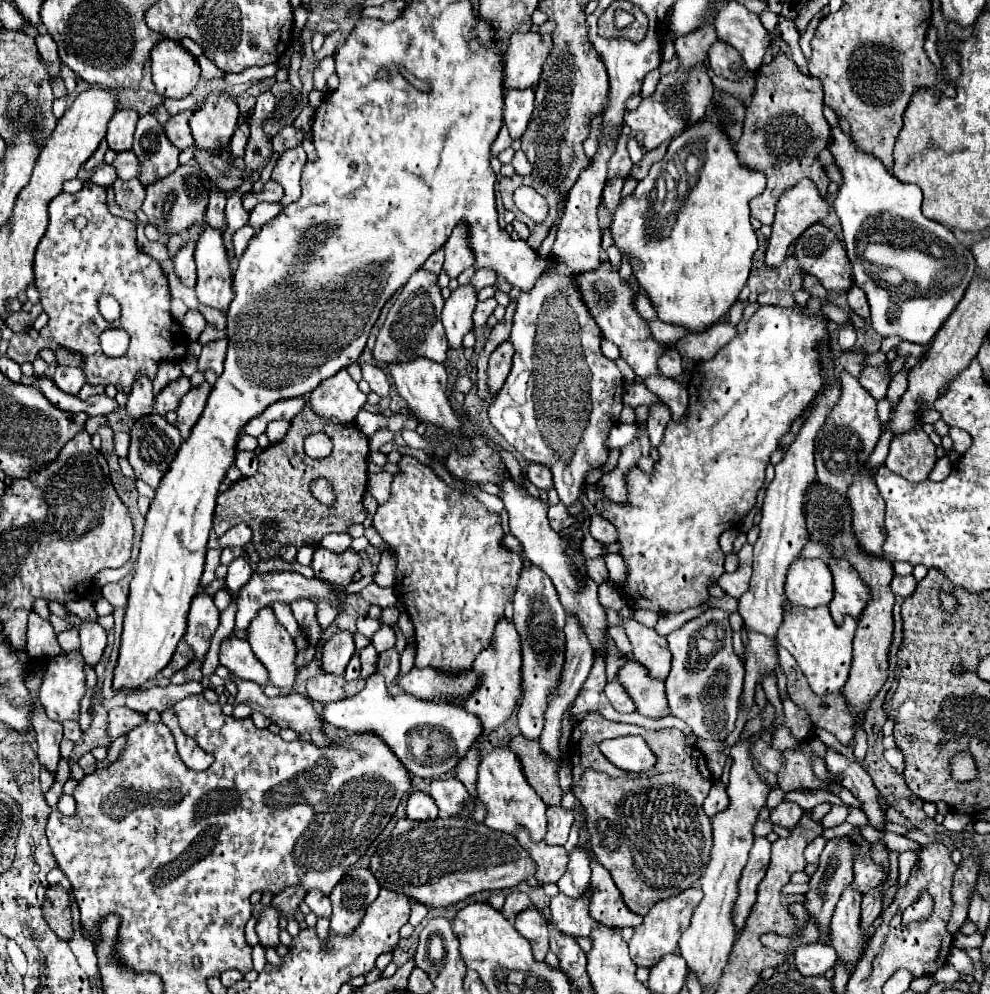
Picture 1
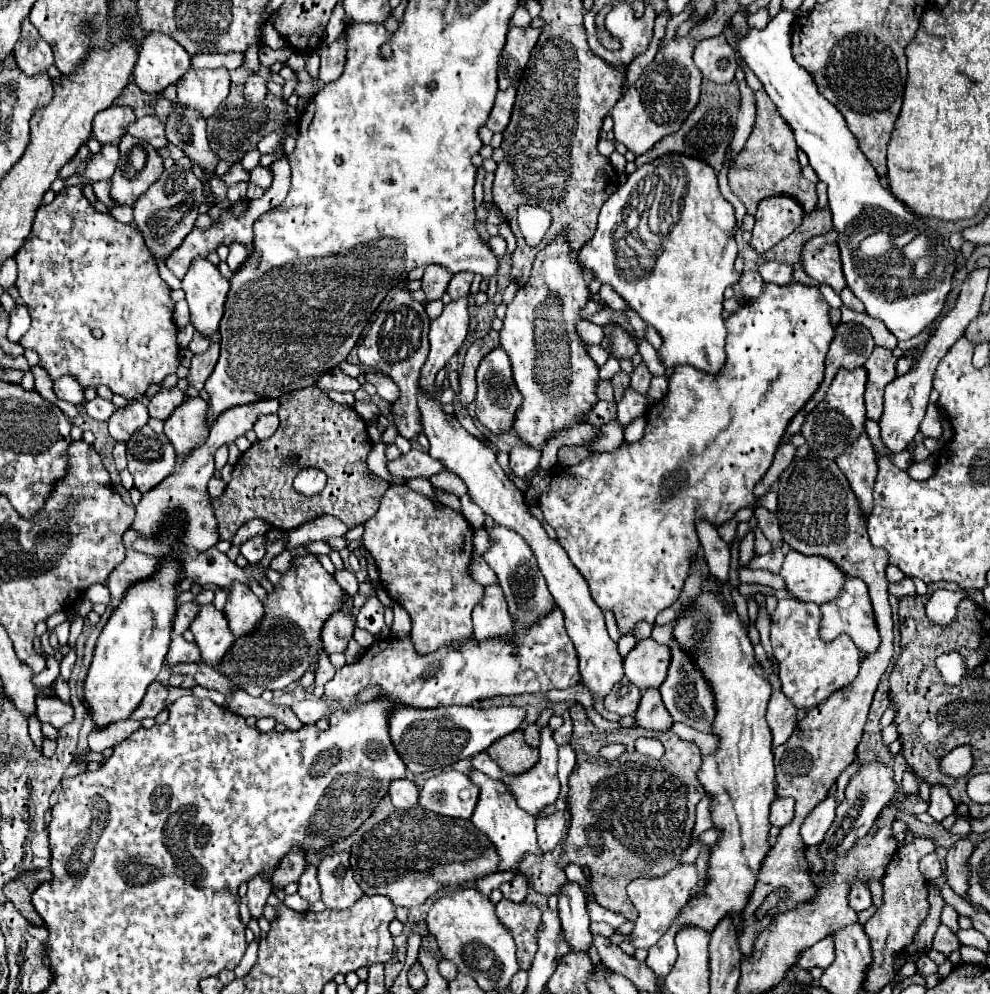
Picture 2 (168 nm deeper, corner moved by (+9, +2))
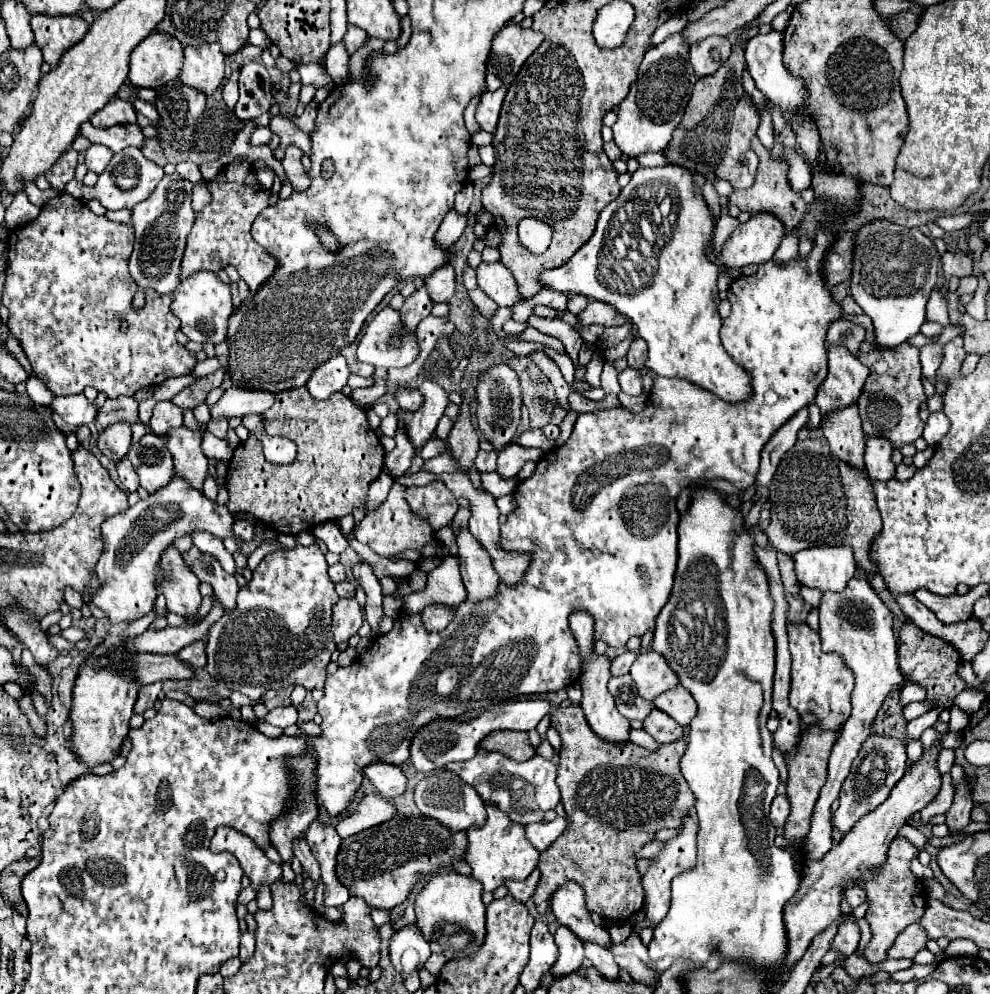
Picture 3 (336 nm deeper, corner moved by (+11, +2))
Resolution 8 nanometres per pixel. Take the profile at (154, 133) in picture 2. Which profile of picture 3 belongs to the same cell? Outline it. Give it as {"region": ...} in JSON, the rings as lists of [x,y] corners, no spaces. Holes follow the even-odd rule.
{"region":[[[85,122],[81,126],[81,134],[85,138],[89,138],[93,144],[103,144],[109,146],[113,152],[121,152],[127,146],[137,146],[143,148],[145,144],[145,134],[141,132],[141,128],[137,124],[117,124],[113,128],[93,128],[91,122]]]}

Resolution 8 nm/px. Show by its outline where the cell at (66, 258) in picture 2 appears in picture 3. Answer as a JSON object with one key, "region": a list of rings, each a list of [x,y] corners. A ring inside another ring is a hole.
{"region":[[[61,192],[59,196],[51,198],[41,214],[25,224],[23,228],[15,228],[9,232],[9,240],[7,240],[7,250],[9,250],[9,268],[7,268],[7,282],[5,282],[5,290],[3,290],[3,306],[9,310],[9,330],[11,334],[19,340],[23,352],[27,354],[31,366],[33,366],[33,372],[39,380],[45,382],[45,386],[55,394],[55,396],[67,396],[67,394],[79,394],[83,392],[87,386],[93,386],[97,388],[99,392],[105,392],[109,398],[119,398],[119,396],[133,396],[139,388],[145,388],[145,386],[157,386],[161,384],[163,380],[167,378],[173,378],[173,376],[185,376],[193,370],[195,366],[195,354],[193,352],[187,352],[175,338],[175,332],[179,330],[179,320],[177,316],[173,316],[171,312],[171,302],[173,302],[173,294],[169,296],[161,296],[159,292],[153,292],[153,290],[145,290],[145,296],[147,296],[147,304],[143,308],[143,312],[133,312],[133,296],[137,292],[137,284],[133,284],[133,278],[129,276],[129,256],[133,252],[133,228],[129,224],[117,224],[117,222],[111,222],[109,218],[105,216],[97,216],[89,210],[89,206],[83,202],[83,200],[77,200],[73,198],[69,192]],[[121,322],[129,322],[129,332],[123,334],[119,330]]]}

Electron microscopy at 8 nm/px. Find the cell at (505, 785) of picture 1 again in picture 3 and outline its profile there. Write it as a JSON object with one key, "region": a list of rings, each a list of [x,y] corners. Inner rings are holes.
{"region":[[[485,804],[487,822],[481,828],[469,828],[469,846],[465,860],[473,868],[473,878],[483,884],[485,892],[493,892],[505,880],[525,880],[539,864],[539,852],[529,844],[525,836],[525,826],[513,824],[509,816],[505,816],[497,804]]]}

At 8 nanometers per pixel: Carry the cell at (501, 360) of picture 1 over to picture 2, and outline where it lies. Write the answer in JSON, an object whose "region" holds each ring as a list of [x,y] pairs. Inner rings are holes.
{"region":[[[495,348],[493,352],[489,352],[483,358],[483,362],[477,370],[477,398],[475,398],[477,410],[475,410],[475,416],[493,434],[505,434],[513,428],[515,412],[521,406],[521,402],[523,402],[523,396],[519,396],[519,390],[515,386],[511,360],[503,348]]]}

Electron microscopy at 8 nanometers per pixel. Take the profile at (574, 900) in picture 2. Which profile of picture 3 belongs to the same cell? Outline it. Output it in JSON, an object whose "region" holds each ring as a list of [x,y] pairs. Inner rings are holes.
{"region":[[[559,926],[555,932],[555,942],[559,946],[557,962],[553,964],[551,974],[553,976],[565,976],[575,972],[585,958],[585,946],[579,936],[573,936],[573,932],[565,926]]]}

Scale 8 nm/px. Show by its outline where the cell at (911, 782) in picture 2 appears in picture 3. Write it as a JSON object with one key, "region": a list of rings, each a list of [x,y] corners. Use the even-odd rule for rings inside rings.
{"region":[[[910,740],[906,745],[907,752],[907,770],[910,769],[916,761],[919,760],[923,753],[923,746],[920,740]]]}

